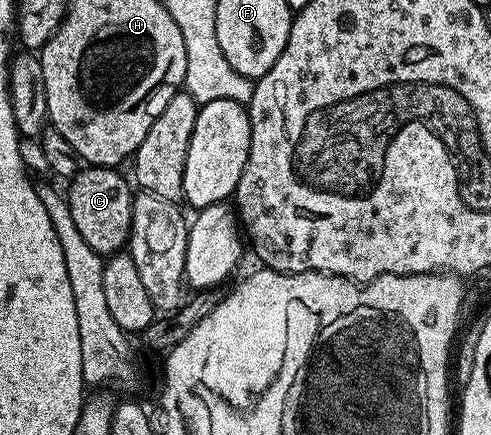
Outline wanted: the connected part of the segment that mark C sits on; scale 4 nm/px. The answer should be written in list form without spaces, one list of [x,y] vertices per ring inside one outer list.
[[[85,165],[68,184],[67,198],[75,229],[79,229],[83,241],[103,257],[124,252],[129,242],[134,192],[129,191],[129,183],[121,173],[112,167]]]

